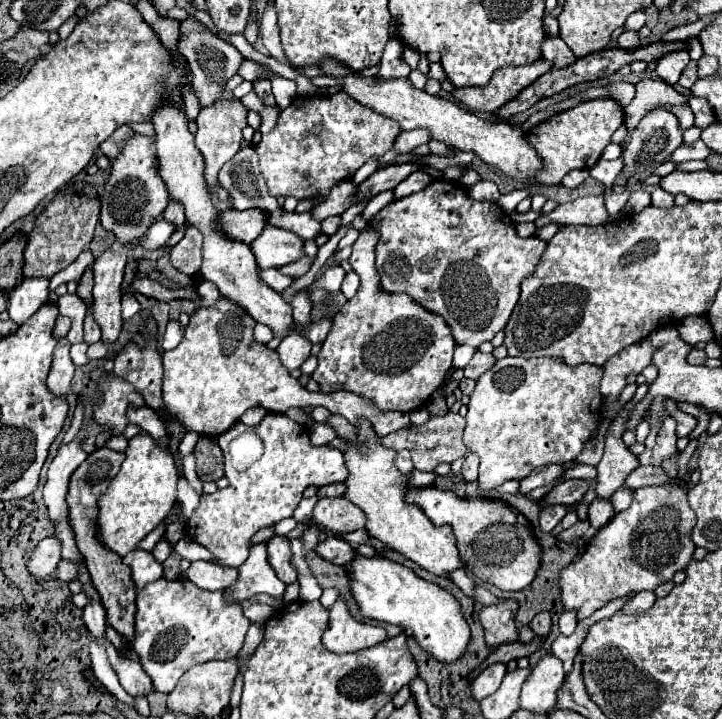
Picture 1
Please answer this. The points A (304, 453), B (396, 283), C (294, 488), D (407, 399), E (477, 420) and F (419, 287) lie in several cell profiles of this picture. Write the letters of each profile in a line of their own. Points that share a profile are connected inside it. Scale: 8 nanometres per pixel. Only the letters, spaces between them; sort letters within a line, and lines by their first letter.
A C
B F
D
E

